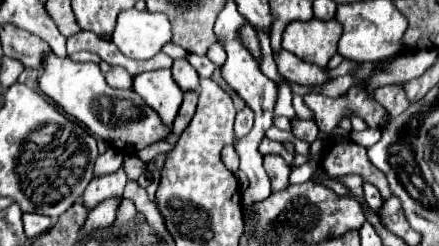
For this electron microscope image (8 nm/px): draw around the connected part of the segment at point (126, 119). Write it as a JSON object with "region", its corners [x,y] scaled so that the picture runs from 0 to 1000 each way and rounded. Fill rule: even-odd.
{"region":[[[107,211],[98,236],[98,301],[89,309],[89,358],[157,472],[189,496],[212,553],[248,577],[257,602],[271,602],[285,626],[308,626],[308,610],[376,569],[390,537],[358,455],[317,398],[317,382],[303,366],[267,366],[244,350],[226,260],[166,252],[162,236],[134,236],[121,211]]]}

